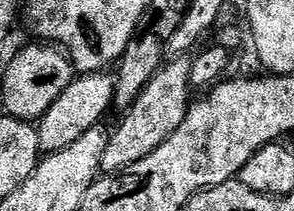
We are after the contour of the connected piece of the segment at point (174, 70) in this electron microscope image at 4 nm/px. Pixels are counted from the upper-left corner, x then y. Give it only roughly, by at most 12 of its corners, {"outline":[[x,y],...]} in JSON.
{"outline":[[178,56],[113,127],[101,173],[152,156],[188,116],[192,62]]}

